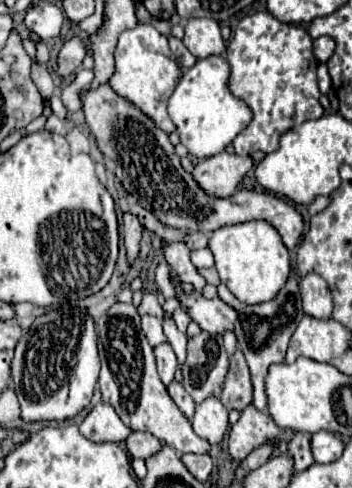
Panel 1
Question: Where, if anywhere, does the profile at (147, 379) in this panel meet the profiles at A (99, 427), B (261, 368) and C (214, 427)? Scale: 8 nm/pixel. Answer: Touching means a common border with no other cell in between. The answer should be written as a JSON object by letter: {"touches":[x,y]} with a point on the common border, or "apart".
{"A":{"touches":[117,415]},"B":"apart","C":{"touches":[198,435]}}

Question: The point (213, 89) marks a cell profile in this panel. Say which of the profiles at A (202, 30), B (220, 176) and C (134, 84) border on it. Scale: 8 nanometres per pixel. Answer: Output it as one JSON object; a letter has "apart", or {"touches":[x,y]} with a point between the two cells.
{"A":{"touches":[211,56]},"B":{"touches":[211,156]},"C":{"touches":[168,101]}}

